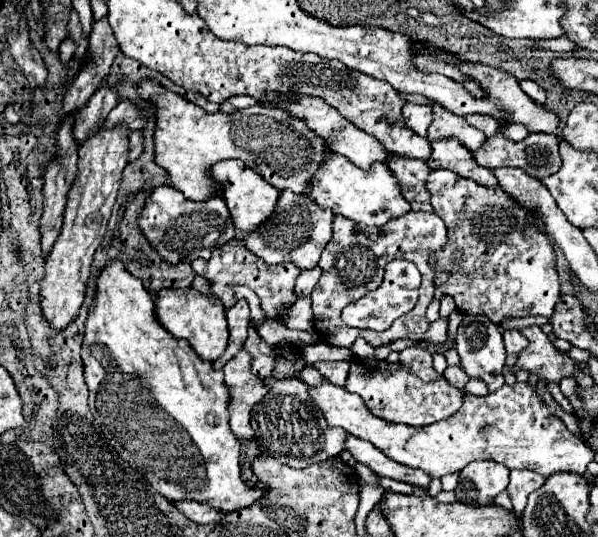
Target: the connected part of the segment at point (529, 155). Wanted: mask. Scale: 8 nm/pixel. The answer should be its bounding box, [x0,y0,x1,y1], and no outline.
[474,133,560,179]

